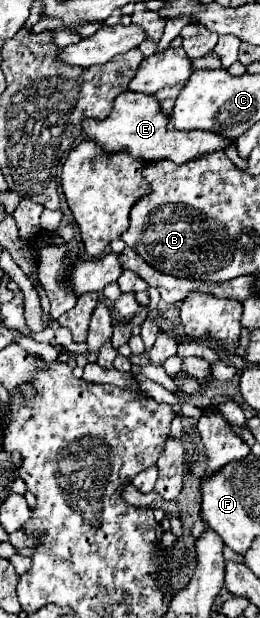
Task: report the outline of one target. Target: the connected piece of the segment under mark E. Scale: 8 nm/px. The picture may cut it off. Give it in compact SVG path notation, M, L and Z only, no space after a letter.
M122 92L116 96L110 116L104 120L86 120L82 124L82 132L86 138L96 142L104 152L128 152L132 158L144 158L144 160L160 160L170 158L176 164L184 164L188 160L194 160L198 156L224 150L228 140L214 134L214 132L182 132L182 130L166 130L168 116L160 112L158 102L148 94L138 92Z

